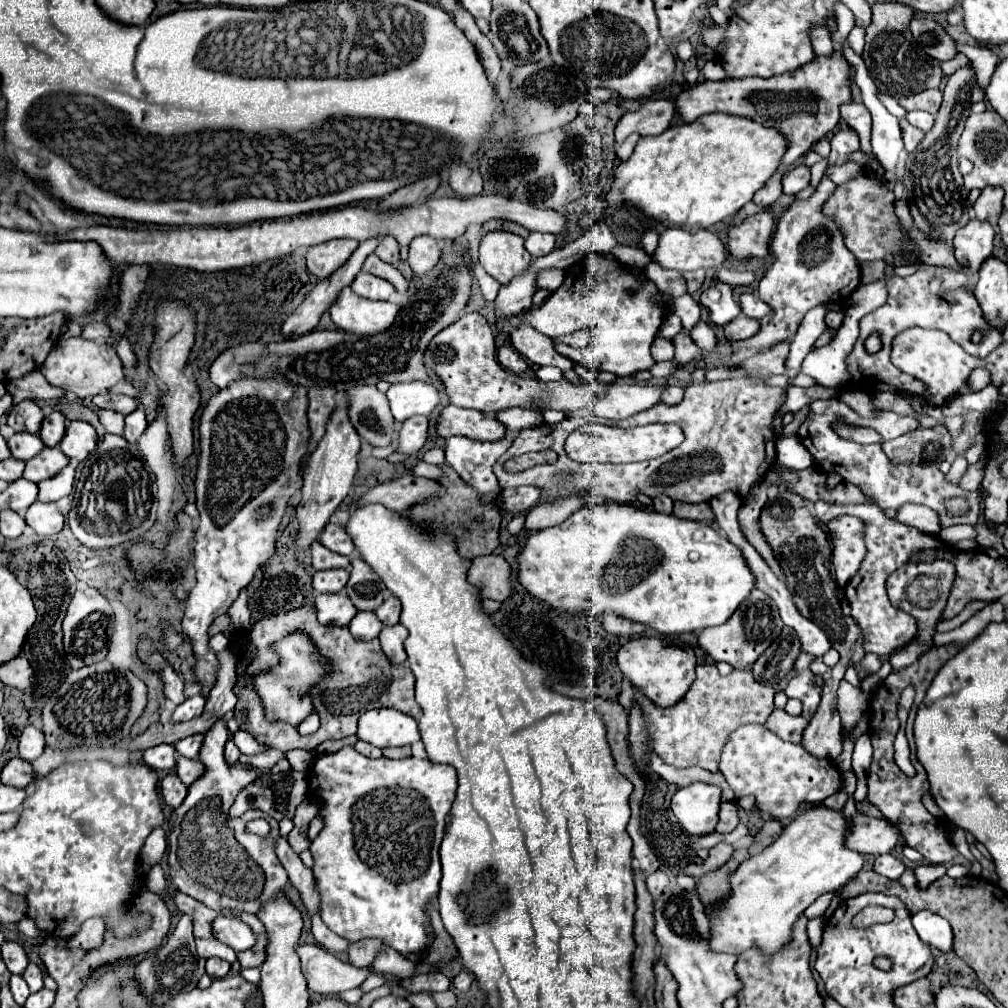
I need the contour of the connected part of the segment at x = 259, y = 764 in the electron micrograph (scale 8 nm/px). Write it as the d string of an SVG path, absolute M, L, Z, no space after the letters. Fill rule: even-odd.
M271 748L271 750L267 750L267 752L263 752L263 754L257 754L257 756L243 756L243 754L241 754L241 758L245 760L245 762L241 762L241 764L251 764L251 766L255 766L255 768L269 770L269 768L273 768L281 758L285 758L285 754L283 754L281 750Z

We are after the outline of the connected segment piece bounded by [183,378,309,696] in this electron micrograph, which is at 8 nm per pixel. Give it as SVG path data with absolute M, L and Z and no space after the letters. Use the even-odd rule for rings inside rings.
M279 378L235 380L229 388L221 390L209 400L201 414L199 432L201 456L195 480L197 508L201 514L201 522L195 532L197 584L193 586L185 602L183 634L191 640L197 654L195 680L203 686L203 696L207 696L217 678L217 658L215 652L207 646L207 630L217 616L229 610L239 592L247 586L247 582L251 582L255 570L263 564L263 560L271 558L271 554L275 552L277 526L281 522L281 516L285 514L287 500L293 496L295 490L303 486L303 480L299 478L299 462L307 452L309 440L307 390L303 390L303 386L287 386L287 382L279 382ZM263 506L271 508L269 516L257 516L259 508Z

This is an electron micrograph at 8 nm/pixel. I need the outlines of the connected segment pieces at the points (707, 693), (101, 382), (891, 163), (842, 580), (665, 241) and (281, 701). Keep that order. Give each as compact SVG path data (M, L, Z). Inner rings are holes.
M715 662L701 664L697 666L695 682L677 704L663 708L643 696L643 710L647 716L647 728L651 730L653 752L675 768L701 766L709 772L717 772L719 754L727 734L731 734L731 730L743 722L765 722L775 710L775 692L775 686L761 684L753 678L751 666L721 676Z
M69 338L69 340L59 340L53 346L51 354L41 366L41 374L51 386L57 386L65 392L73 392L79 398L85 398L85 396L97 396L101 392L107 392L119 380L123 380L123 364L115 348L109 344L97 344L85 338Z
M845 42L845 58L857 68L855 80L861 88L863 94L863 104L867 106L867 110L871 112L873 118L873 136L871 136L871 144L873 144L873 154L877 156L879 164L885 170L885 180L887 180L887 188L893 192L893 182L895 182L895 170L897 170L897 162L899 156L903 152L903 140L901 140L901 130L899 130L899 120L881 104L881 100L877 98L877 90L875 84L871 80L871 76L867 74L865 62L861 56L857 56L849 44Z
M843 516L829 522L829 532L833 538L833 574L837 584L843 588L859 570L859 562L865 554L863 524L853 516Z
M667 228L661 232L655 258L663 268L687 272L697 268L719 268L729 258L729 252L721 238L709 230L689 234L681 228Z
M301 630L291 632L283 640L275 642L273 650L279 656L279 664L255 674L255 678L251 680L253 688L263 702L263 710L265 710L267 720L299 726L307 716L311 716L315 712L311 696L307 694L307 686L315 686L323 676L331 674L333 672L331 662L315 650L313 640L307 634L303 634ZM307 680L309 680L309 684L305 684Z

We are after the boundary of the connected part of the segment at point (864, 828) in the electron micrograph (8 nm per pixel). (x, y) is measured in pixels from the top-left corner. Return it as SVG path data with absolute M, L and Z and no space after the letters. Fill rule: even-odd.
M851 770L841 772L841 778L843 778L843 788L849 794L843 812L849 818L855 818L855 830L851 830L851 834L847 836L847 846L851 850L859 850L861 854L875 854L875 856L891 852L901 840L901 830L885 818L855 814L855 800L853 800L855 774Z

